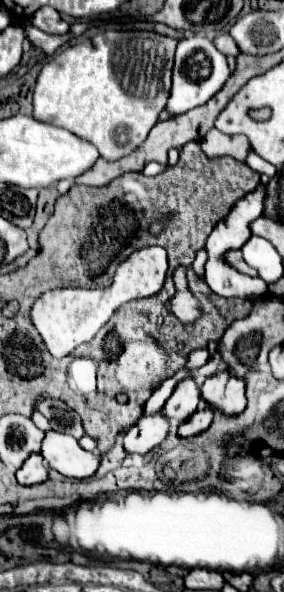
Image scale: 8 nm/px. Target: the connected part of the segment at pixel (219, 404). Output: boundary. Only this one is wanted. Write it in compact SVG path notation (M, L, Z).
M221 372L203 382L201 398L211 410L219 410L225 416L237 416L247 406L245 382L229 372Z

